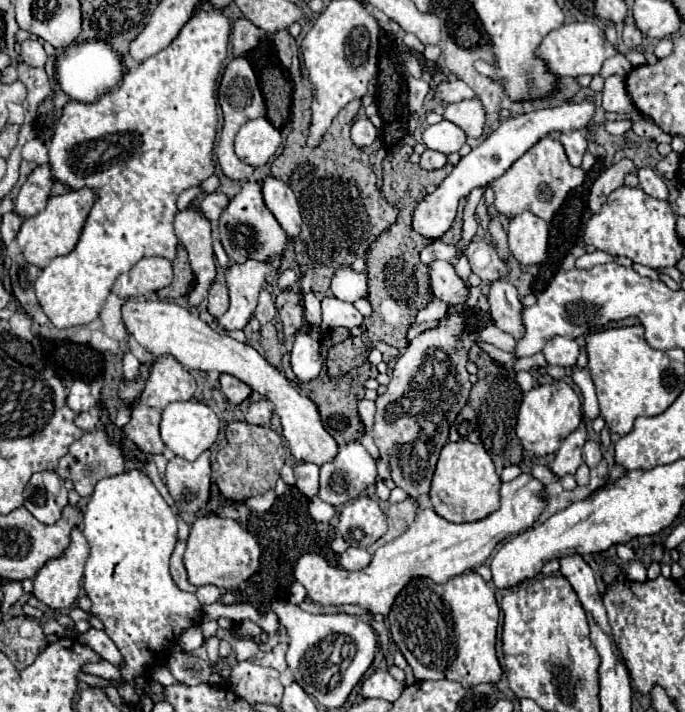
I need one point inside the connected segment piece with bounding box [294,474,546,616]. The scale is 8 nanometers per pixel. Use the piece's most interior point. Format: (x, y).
(433, 547)

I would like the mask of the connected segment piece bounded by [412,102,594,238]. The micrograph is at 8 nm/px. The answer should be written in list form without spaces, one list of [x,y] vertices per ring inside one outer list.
[[[578,102],[578,104],[566,104],[560,108],[550,110],[536,110],[530,114],[522,114],[516,118],[502,120],[500,126],[482,142],[478,144],[468,156],[464,156],[452,170],[450,176],[432,192],[428,194],[416,208],[412,218],[412,228],[426,238],[440,238],[444,232],[450,230],[456,218],[458,200],[468,196],[474,188],[488,186],[492,180],[502,176],[526,150],[530,150],[540,138],[548,136],[550,132],[568,132],[568,130],[584,130],[594,114],[592,102]]]

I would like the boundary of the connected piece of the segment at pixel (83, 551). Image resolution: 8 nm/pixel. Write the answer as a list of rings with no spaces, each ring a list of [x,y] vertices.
[[[78,526],[72,528],[70,532],[70,544],[66,546],[64,554],[58,556],[58,558],[52,558],[48,560],[40,570],[38,574],[34,576],[34,596],[44,602],[46,606],[54,608],[54,610],[68,610],[76,598],[78,598],[78,592],[80,592],[80,582],[82,582],[82,572],[84,572],[84,564],[88,560],[88,554],[90,554],[90,546],[86,542],[86,538],[82,536],[82,530]]]

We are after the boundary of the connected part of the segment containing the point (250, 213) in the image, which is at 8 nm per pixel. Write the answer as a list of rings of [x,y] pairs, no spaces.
[[[246,182],[242,190],[230,200],[228,208],[220,216],[220,242],[230,262],[242,264],[242,260],[282,260],[288,246],[288,236],[274,218],[274,214],[264,206],[260,184]]]

